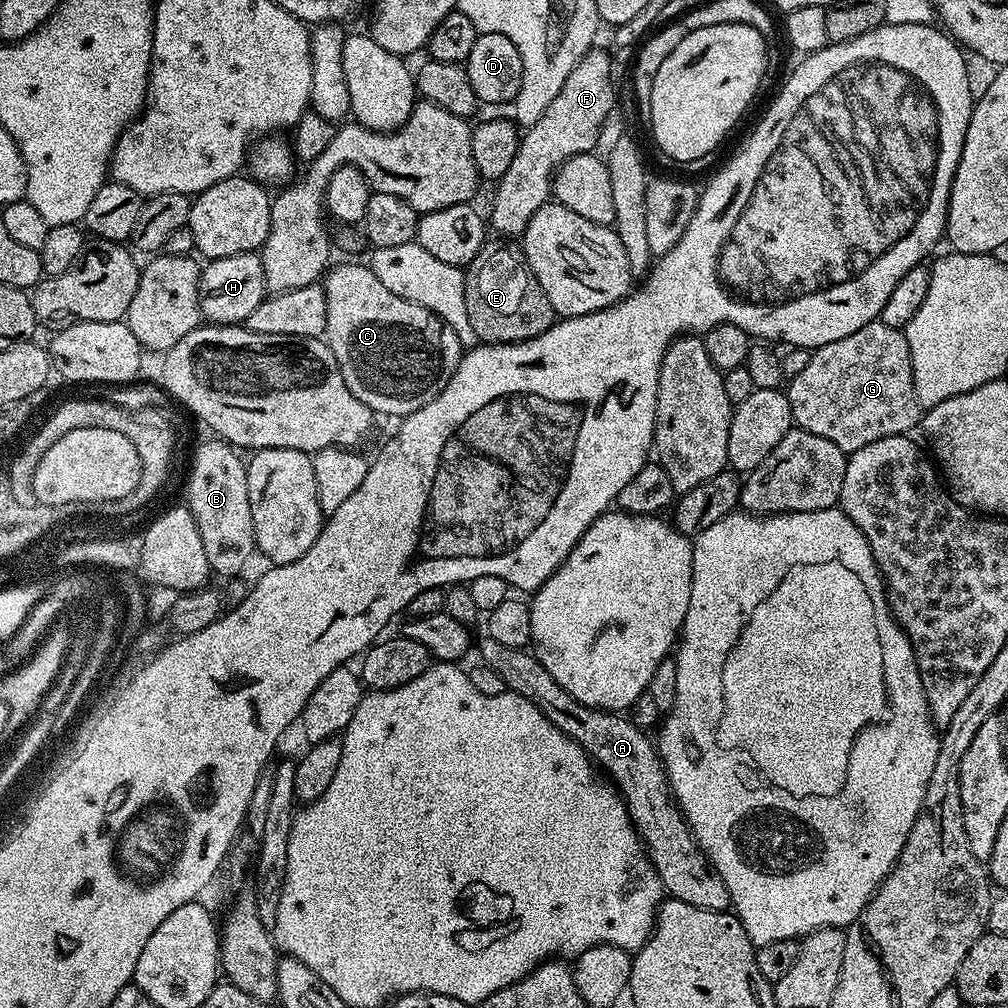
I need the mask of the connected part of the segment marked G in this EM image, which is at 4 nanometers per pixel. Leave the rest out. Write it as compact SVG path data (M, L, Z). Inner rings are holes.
M879 318L870 321L862 330L854 330L854 334L846 334L846 338L838 338L838 342L830 342L826 346L815 349L812 352L810 362L797 376L791 377L786 384L786 395L792 411L792 422L797 428L804 428L810 434L818 434L818 438L830 438L834 446L838 446L845 454L851 454L862 450L862 446L870 446L870 442L878 442L878 438L890 438L911 433L912 427L919 425L922 420L922 409L918 398L914 394L914 370L910 362L910 346L906 342L903 331L898 328L886 326Z

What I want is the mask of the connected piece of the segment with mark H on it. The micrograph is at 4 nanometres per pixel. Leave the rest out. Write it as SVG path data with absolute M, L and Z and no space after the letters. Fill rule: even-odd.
M243 252L226 258L208 260L200 274L200 314L212 324L243 325L264 300L268 283L256 252Z

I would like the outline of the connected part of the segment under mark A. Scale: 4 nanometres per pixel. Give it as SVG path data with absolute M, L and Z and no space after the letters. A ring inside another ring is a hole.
M487 634L482 638L477 641L476 650L480 652L483 665L501 675L505 689L534 702L542 714L550 718L550 722L582 745L589 757L601 769L604 767L608 771L607 779L615 785L624 803L628 805L628 816L644 842L650 862L660 879L661 889L671 899L690 902L690 906L702 906L702 910L729 911L734 900L733 889L722 882L722 874L718 874L692 835L692 830L676 803L676 797L668 786L664 763L656 751L653 737L621 713L586 707L570 697L542 666L535 653L503 646Z

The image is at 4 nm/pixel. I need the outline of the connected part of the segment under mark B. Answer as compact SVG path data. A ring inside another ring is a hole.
M211 438L211 439L212 440L202 441L201 444L197 446L196 453L194 453L192 456L192 469L190 469L188 472L188 501L186 501L186 507L187 507L188 511L191 512L192 517L194 518L194 522L198 526L198 534L202 534L202 547L206 549L206 558L208 559L209 569L211 569L211 571L213 573L215 573L215 575L217 572L217 574L220 576L236 576L239 574L240 571L243 570L244 567L247 566L248 559L251 558L252 552L253 552L253 556L254 556L254 549L256 548L256 539L254 538L254 522L250 518L250 494L248 493L248 487L246 486L246 474L248 473L248 470L247 470L245 461L242 459L241 453L239 451L237 451L237 449L235 447L233 447L233 445L231 445L231 444L229 444L229 443L219 439L219 438Z

